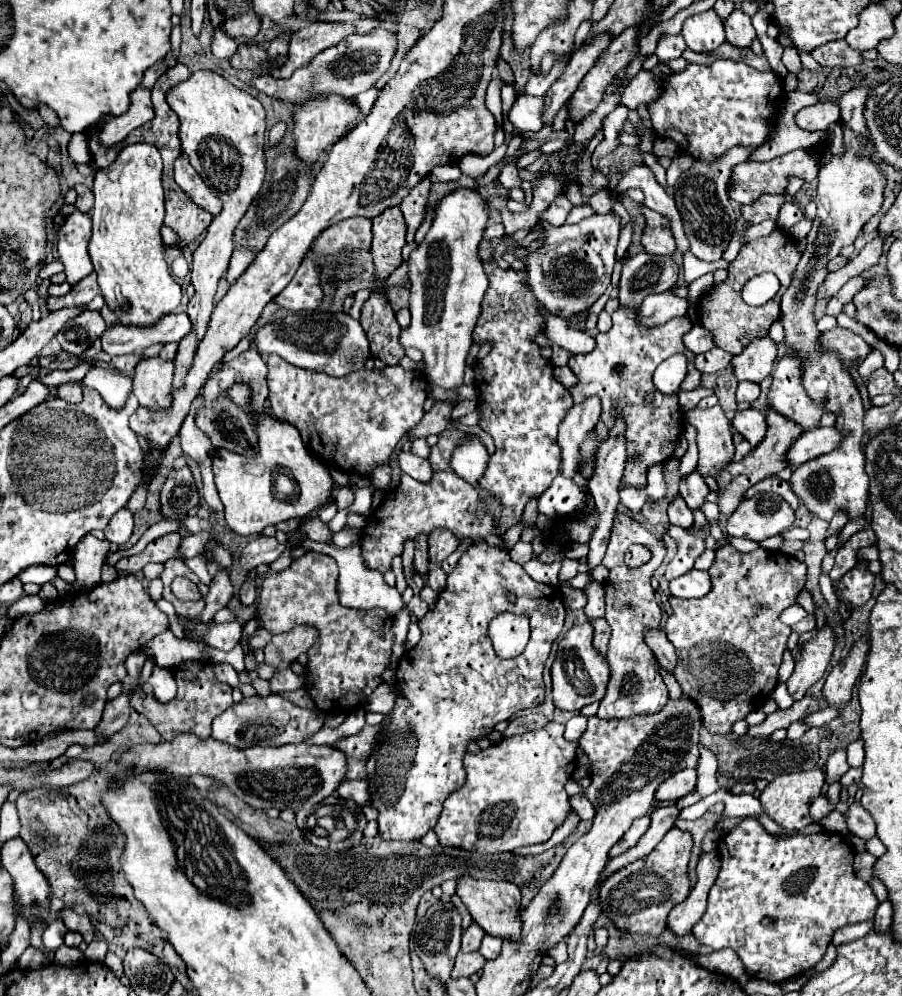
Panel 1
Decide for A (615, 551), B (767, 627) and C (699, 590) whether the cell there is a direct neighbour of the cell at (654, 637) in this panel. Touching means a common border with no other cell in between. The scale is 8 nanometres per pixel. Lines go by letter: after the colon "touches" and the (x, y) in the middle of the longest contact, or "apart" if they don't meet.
A: touches (650, 647)
B: touches (674, 648)
C: apart

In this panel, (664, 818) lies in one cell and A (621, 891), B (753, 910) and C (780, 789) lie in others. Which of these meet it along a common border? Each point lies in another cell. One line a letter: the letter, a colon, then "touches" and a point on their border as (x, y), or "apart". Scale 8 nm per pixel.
A: touches (639, 857)
B: apart
C: apart

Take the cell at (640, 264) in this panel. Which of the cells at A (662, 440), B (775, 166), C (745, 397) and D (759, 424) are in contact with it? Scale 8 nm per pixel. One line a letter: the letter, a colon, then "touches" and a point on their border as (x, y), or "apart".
A: touches (629, 307)
B: apart
C: apart
D: apart

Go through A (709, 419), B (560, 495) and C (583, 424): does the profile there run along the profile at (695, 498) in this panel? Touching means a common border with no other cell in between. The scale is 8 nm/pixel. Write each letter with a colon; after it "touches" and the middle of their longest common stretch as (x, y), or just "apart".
A: touches (700, 472)
B: apart
C: apart

